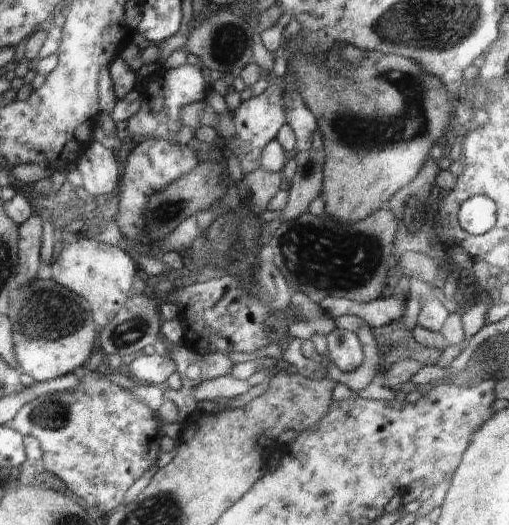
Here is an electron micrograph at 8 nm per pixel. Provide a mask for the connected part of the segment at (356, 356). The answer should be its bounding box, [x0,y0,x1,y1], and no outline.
[326,327,364,375]

